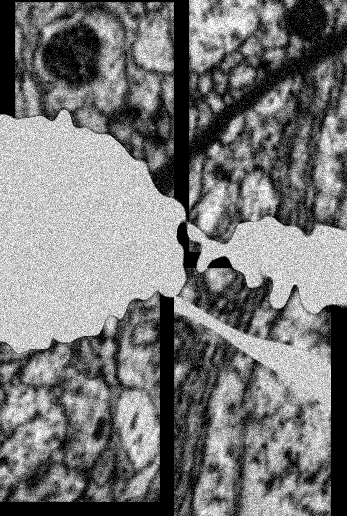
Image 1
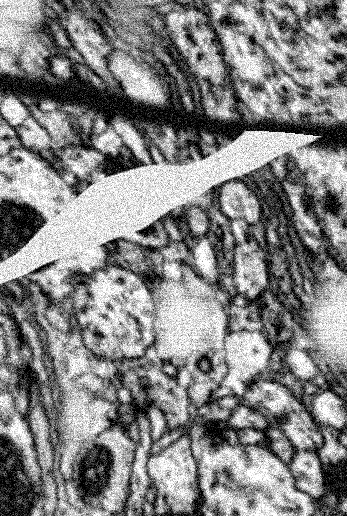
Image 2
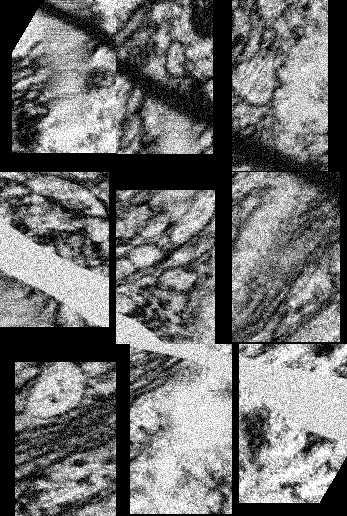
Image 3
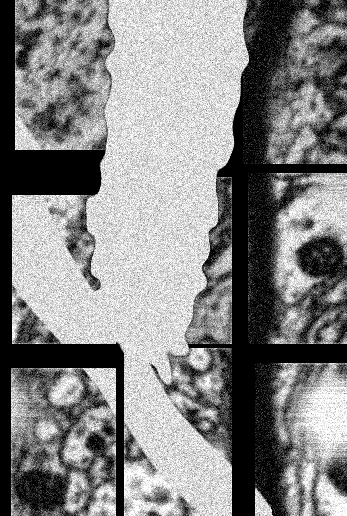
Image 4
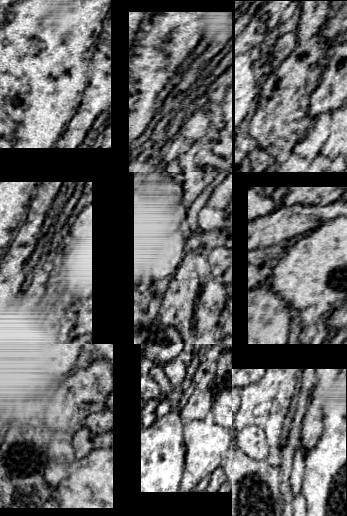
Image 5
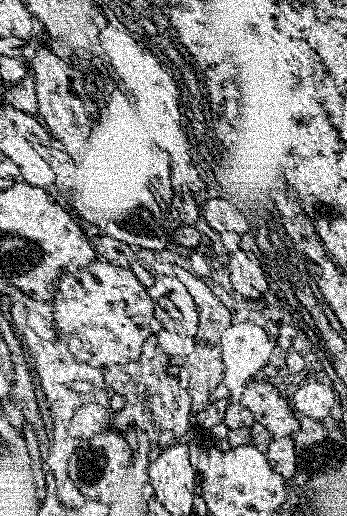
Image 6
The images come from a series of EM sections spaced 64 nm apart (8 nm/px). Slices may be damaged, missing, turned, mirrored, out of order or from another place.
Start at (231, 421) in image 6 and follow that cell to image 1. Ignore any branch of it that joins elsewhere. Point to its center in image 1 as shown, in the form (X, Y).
(240, 77)

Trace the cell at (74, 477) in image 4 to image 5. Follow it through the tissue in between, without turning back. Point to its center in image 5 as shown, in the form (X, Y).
(59, 455)

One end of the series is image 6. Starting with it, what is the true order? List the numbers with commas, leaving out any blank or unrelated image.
6, 2, 4, 5, 1, 3

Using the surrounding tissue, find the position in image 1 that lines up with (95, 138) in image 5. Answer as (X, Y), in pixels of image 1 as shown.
(239, 320)

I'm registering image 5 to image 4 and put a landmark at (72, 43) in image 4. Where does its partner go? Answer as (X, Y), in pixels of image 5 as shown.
(7, 38)

